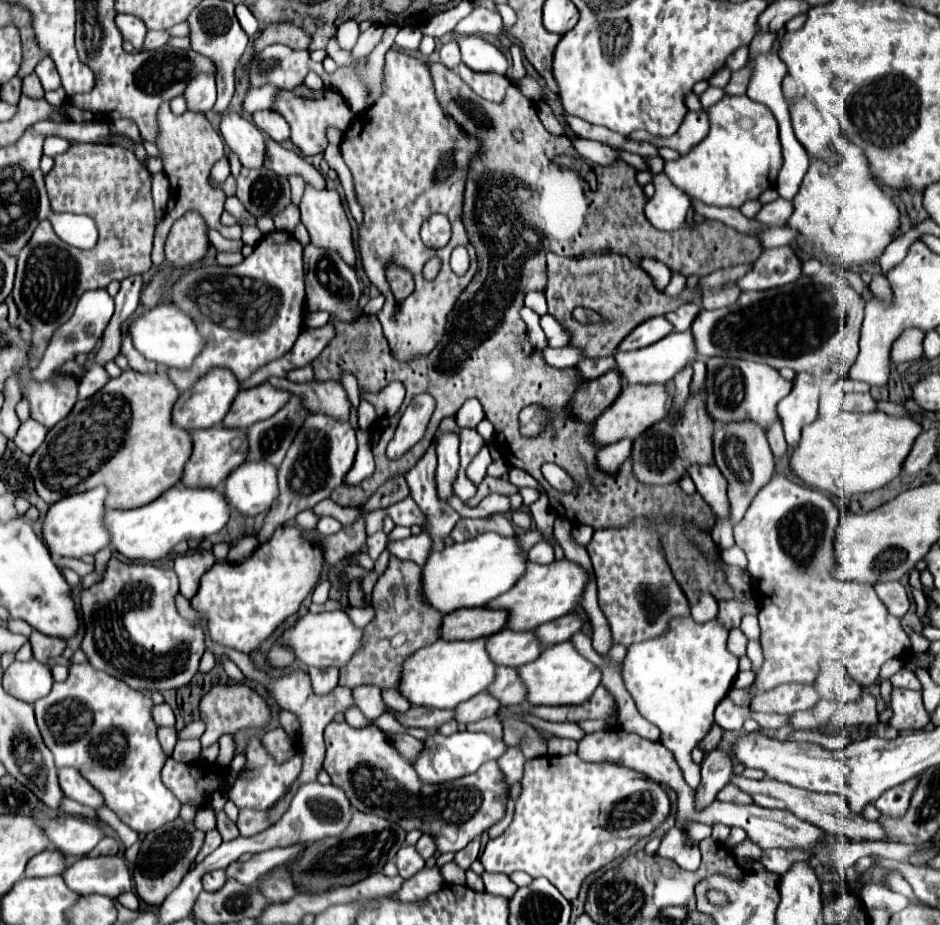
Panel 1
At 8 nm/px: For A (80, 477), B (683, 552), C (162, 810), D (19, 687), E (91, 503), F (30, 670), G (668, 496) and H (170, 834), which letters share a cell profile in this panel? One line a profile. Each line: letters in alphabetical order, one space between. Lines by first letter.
A
B G
C
D F
E
H

